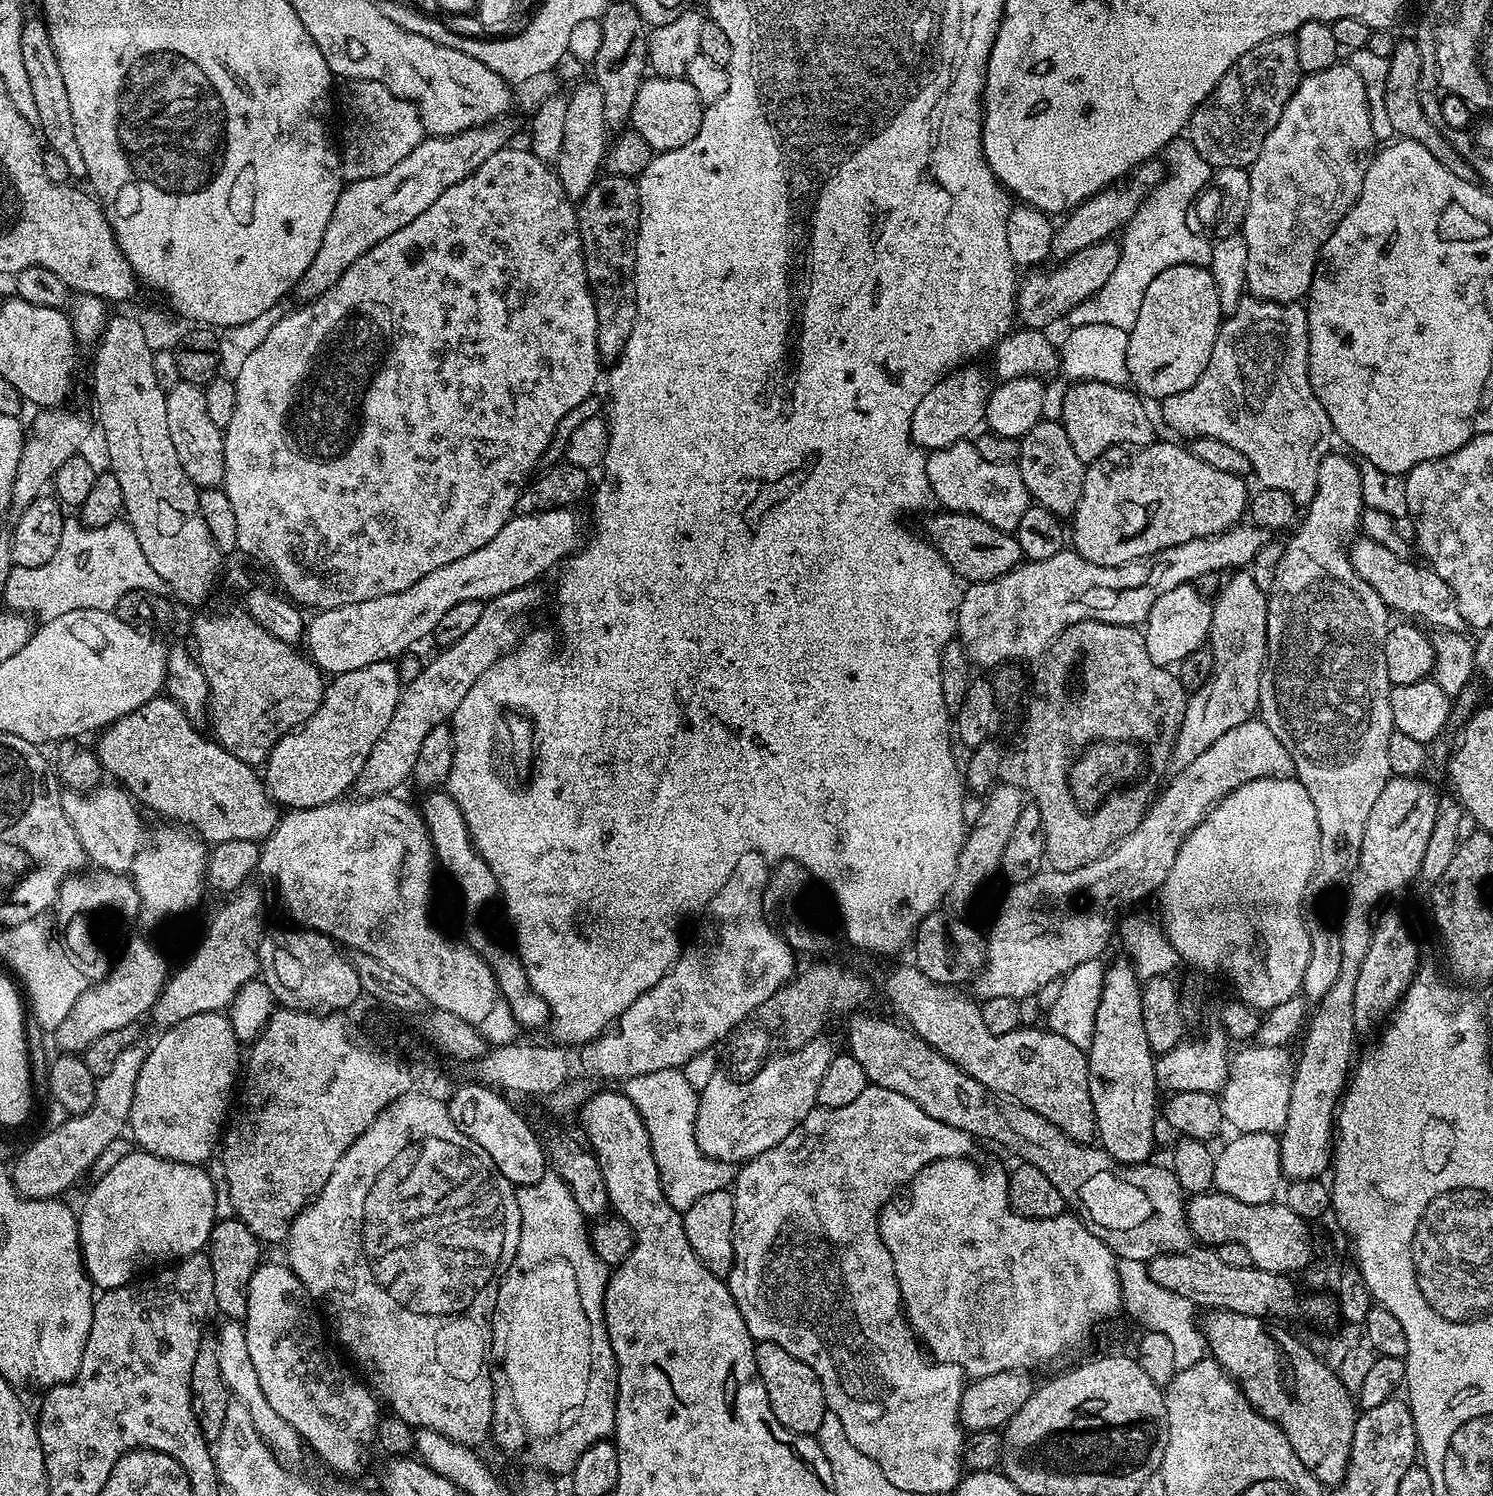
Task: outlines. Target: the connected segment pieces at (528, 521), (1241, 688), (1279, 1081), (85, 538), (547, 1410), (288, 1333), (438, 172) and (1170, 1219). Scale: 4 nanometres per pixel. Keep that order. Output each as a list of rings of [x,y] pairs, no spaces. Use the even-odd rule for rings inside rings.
[[[552,508],[549,512],[529,512],[513,515],[511,520],[482,546],[482,550],[474,550],[474,554],[466,554],[446,566],[438,566],[438,570],[430,570],[426,578],[414,582],[410,590],[402,590],[398,594],[386,594],[382,598],[370,598],[370,602],[347,604],[337,608],[325,608],[317,611],[313,620],[306,624],[307,659],[321,673],[339,674],[350,670],[362,670],[362,666],[370,666],[370,662],[383,660],[395,661],[405,655],[419,640],[428,640],[438,622],[458,602],[487,602],[495,596],[506,594],[510,590],[518,590],[527,584],[537,583],[543,572],[548,572],[556,563],[567,561],[576,551],[580,540],[580,520],[572,508]]]
[[[1237,571],[1225,580],[1228,581],[1224,589],[1217,594],[1212,604],[1212,624],[1207,637],[1214,658],[1214,670],[1208,684],[1189,695],[1180,733],[1176,736],[1168,759],[1168,772],[1172,774],[1186,770],[1186,766],[1190,766],[1198,754],[1206,754],[1206,750],[1210,750],[1210,746],[1214,746],[1214,742],[1226,734],[1226,730],[1234,730],[1234,726],[1253,719],[1260,707],[1258,682],[1268,649],[1268,597],[1265,592],[1258,590],[1251,571]]]
[[[1244,1046],[1240,1053],[1230,1060],[1228,1081],[1224,1084],[1219,1097],[1222,1114],[1227,1127],[1242,1132],[1271,1132],[1279,1134],[1286,1126],[1286,1118],[1290,1110],[1290,1094],[1292,1090],[1292,1073],[1294,1060],[1287,1047],[1263,1048]]]
[[[69,519],[64,526],[62,542],[58,542],[58,551],[46,566],[32,572],[27,568],[23,572],[12,572],[3,580],[4,600],[8,603],[5,605],[11,611],[37,617],[41,617],[43,612],[52,612],[52,580],[56,580],[56,576],[64,580],[64,588],[68,588],[68,584],[80,588],[76,604],[88,604],[86,610],[113,611],[122,594],[130,594],[130,590],[165,591],[162,578],[158,578],[150,562],[146,562],[146,554],[142,554],[142,546],[138,546],[138,538],[134,538],[134,530],[127,522],[88,528],[79,519]],[[32,592],[36,592],[36,596],[32,596]]]
[[[545,1174],[535,1184],[521,1187],[516,1192],[516,1201],[520,1207],[518,1254],[514,1254],[512,1265],[508,1267],[508,1273],[500,1282],[501,1292],[496,1299],[496,1313],[494,1315],[494,1347],[490,1352],[492,1397],[494,1398],[491,1435],[494,1440],[496,1436],[502,1451],[509,1452],[514,1459],[521,1460],[524,1464],[529,1464],[532,1467],[529,1469],[543,1469],[548,1474],[552,1474],[552,1471],[568,1474],[578,1462],[578,1458],[582,1458],[582,1454],[586,1450],[590,1450],[590,1446],[594,1446],[599,1440],[609,1439],[616,1430],[616,1414],[612,1409],[616,1402],[616,1359],[614,1358],[614,1350],[610,1346],[608,1331],[604,1325],[604,1287],[608,1285],[610,1272],[594,1254],[590,1228],[586,1223],[586,1218],[578,1210],[574,1198],[570,1195],[570,1190],[562,1182],[560,1176]]]
[[[261,1263],[254,1278],[250,1278],[248,1309],[242,1321],[246,1334],[246,1350],[250,1350],[250,1362],[254,1362],[254,1371],[258,1374],[258,1386],[262,1386],[262,1394],[266,1394],[266,1402],[270,1402],[270,1407],[280,1417],[286,1418],[290,1426],[294,1426],[301,1441],[316,1451],[317,1458],[326,1467],[333,1468],[344,1476],[356,1476],[364,1468],[368,1443],[372,1444],[377,1439],[382,1404],[367,1383],[351,1367],[344,1368],[343,1362],[332,1353],[333,1345],[330,1340],[328,1345],[328,1340],[324,1337],[325,1321],[322,1316],[320,1321],[319,1315],[321,1313],[316,1301],[308,1293],[306,1286],[298,1282],[287,1263]]]
[[[493,122],[453,136],[428,136],[421,144],[414,146],[414,150],[410,150],[410,154],[406,154],[406,158],[402,158],[398,166],[386,170],[386,174],[353,180],[347,186],[341,187],[340,197],[334,206],[334,214],[330,214],[330,222],[322,234],[322,246],[318,246],[318,254],[314,254],[314,262],[310,262],[306,274],[302,274],[302,278],[296,283],[295,295],[300,295],[301,301],[311,302],[326,294],[326,290],[330,290],[330,286],[334,286],[334,282],[342,278],[344,271],[359,256],[378,246],[382,238],[390,238],[394,230],[402,230],[402,226],[414,222],[418,214],[430,210],[430,206],[433,206],[450,186],[462,182],[472,171],[478,170],[492,154],[509,143],[508,132],[502,125],[503,123]]]
[[[856,1016],[848,1024],[847,1051],[858,1062],[862,1062],[862,1070],[866,1070],[869,1084],[877,1084],[886,1090],[894,1090],[902,1094],[902,1098],[910,1098],[918,1110],[926,1110],[930,1118],[938,1118],[938,1122],[946,1122],[946,1126],[960,1128],[977,1141],[993,1140],[1000,1148],[1005,1148],[1017,1161],[1038,1166],[1054,1186],[1058,1186],[1058,1194],[1062,1194],[1065,1205],[1081,1222],[1088,1227],[1094,1238],[1102,1238],[1106,1246],[1115,1252],[1120,1260],[1143,1260],[1145,1262],[1166,1254],[1186,1252],[1193,1247],[1194,1237],[1188,1225],[1186,1196],[1181,1191],[1179,1182],[1171,1167],[1164,1168],[1157,1162],[1146,1164],[1119,1164],[1110,1154],[1099,1146],[1079,1144],[1071,1140],[1064,1132],[1058,1130],[1040,1114],[1017,1104],[1003,1096],[991,1092],[982,1082],[970,1078],[940,1052],[934,1051],[919,1036],[899,1023],[891,1024],[888,1020],[879,1020],[876,1016]]]

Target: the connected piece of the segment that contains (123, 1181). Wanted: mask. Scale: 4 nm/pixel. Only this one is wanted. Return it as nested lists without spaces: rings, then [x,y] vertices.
[[[143,1150],[128,1152],[92,1189],[88,1192],[88,1197],[84,1200],[84,1209],[79,1209],[78,1223],[80,1226],[80,1253],[84,1255],[84,1268],[88,1271],[93,1285],[97,1289],[107,1290],[117,1288],[129,1283],[137,1275],[139,1268],[151,1269],[153,1266],[164,1266],[169,1262],[179,1262],[186,1256],[194,1256],[205,1251],[208,1239],[212,1233],[212,1225],[218,1219],[216,1213],[216,1184],[203,1171],[205,1170],[198,1164],[183,1164],[178,1161],[168,1161],[166,1158],[158,1157],[154,1153]]]

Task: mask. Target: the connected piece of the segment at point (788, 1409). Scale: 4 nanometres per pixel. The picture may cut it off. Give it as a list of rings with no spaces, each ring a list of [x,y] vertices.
[[[774,1342],[757,1343],[756,1373],[762,1378],[762,1386],[766,1386],[774,1418],[778,1418],[778,1422],[786,1426],[786,1430],[796,1432],[799,1436],[815,1436],[822,1426],[822,1418],[828,1413],[828,1403],[822,1382],[818,1382],[818,1374],[814,1374],[814,1370],[810,1370],[806,1362],[798,1362],[794,1354],[786,1354],[786,1350],[782,1350],[782,1346]]]

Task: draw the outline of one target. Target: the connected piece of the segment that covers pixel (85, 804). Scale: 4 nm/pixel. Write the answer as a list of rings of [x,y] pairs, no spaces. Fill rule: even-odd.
[[[99,786],[90,792],[61,791],[62,810],[66,810],[66,818],[82,842],[85,857],[91,863],[93,860],[97,869],[128,874],[134,858],[145,847],[146,832],[144,836],[144,824],[136,813],[137,805],[132,797],[123,787],[111,787]]]

